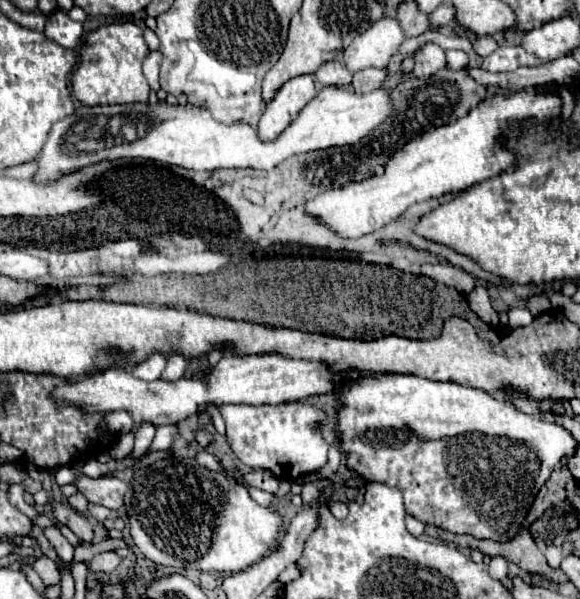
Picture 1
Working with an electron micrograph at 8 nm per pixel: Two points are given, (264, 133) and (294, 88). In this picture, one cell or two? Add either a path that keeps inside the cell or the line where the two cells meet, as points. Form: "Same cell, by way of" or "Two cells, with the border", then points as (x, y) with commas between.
Same cell, by way of (275, 127), (284, 94)

